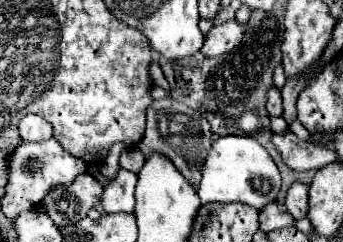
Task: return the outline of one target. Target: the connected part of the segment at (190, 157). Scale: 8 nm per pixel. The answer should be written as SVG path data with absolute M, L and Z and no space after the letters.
M166 97L166 99L154 101L150 105L146 135L142 139L142 145L138 145L138 147L146 157L150 157L152 153L166 155L174 163L174 167L188 179L188 183L194 189L198 189L198 179L202 179L200 167L206 161L212 141L214 141L214 133L210 129L210 123L198 111Z

